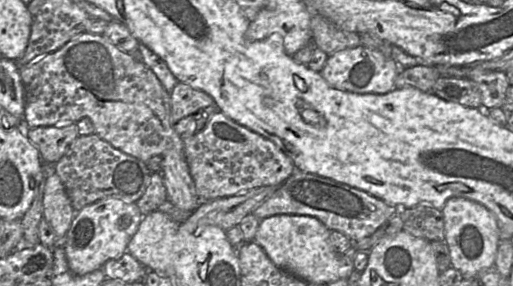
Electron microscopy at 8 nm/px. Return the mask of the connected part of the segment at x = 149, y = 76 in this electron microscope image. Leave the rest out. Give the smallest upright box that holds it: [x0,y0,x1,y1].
[19,32,183,163]

